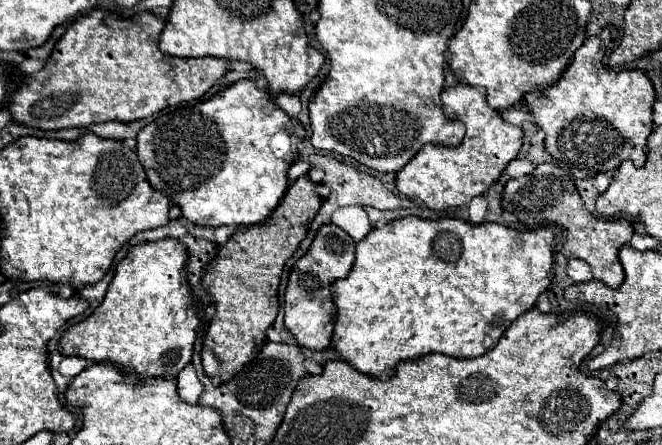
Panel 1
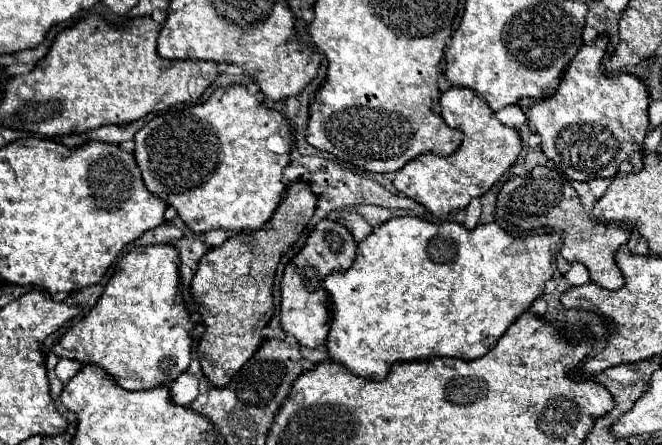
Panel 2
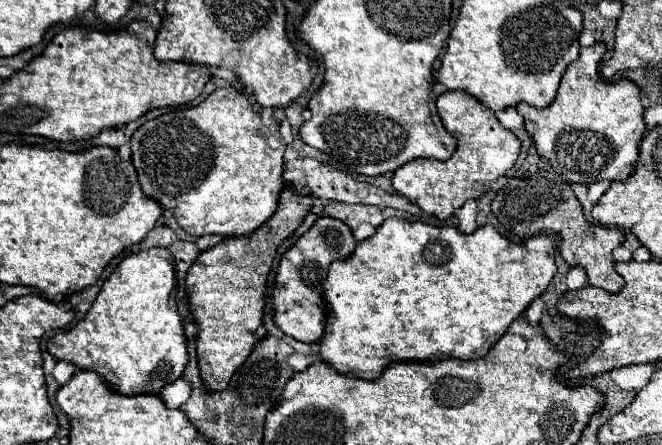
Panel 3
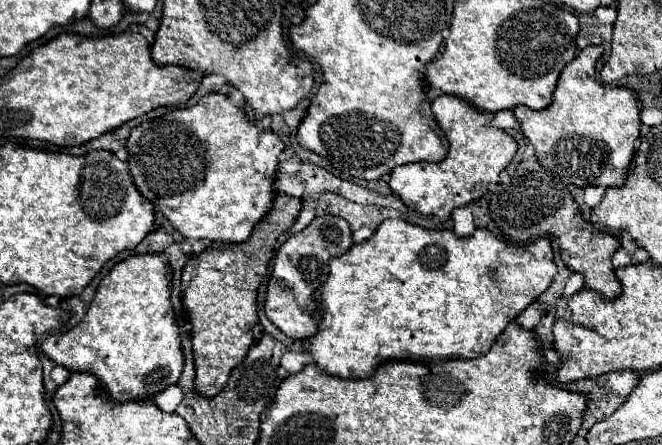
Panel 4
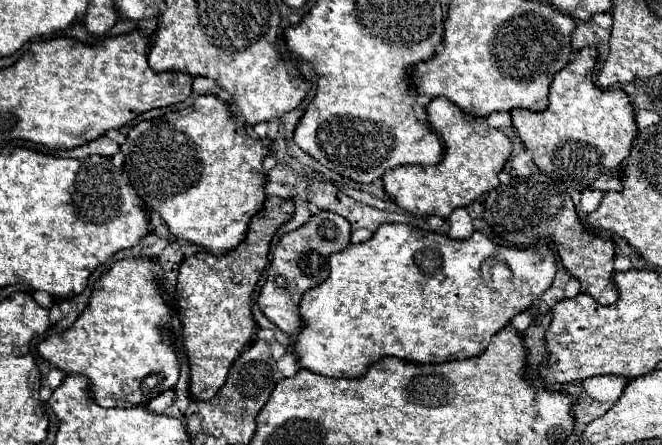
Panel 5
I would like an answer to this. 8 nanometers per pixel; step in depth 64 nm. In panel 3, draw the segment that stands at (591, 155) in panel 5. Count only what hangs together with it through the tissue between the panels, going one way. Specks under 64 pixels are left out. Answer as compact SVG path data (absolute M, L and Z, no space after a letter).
M602 44L582 48L578 60L568 64L558 94L554 102L546 108L532 108L528 104L518 104L516 110L524 116L524 124L528 134L534 138L538 154L542 160L558 168L558 172L570 180L580 184L590 184L598 180L626 180L638 162L638 144L644 136L644 106L640 98L640 88L632 80L604 80L598 72L598 64L602 60Z

